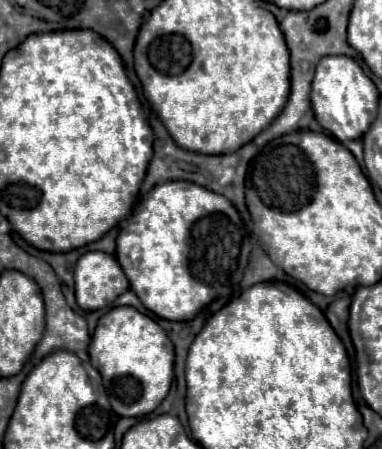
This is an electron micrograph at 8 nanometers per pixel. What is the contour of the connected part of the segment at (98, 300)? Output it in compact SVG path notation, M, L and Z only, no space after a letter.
M87 252L75 266L75 298L81 310L103 310L129 288L115 256Z

